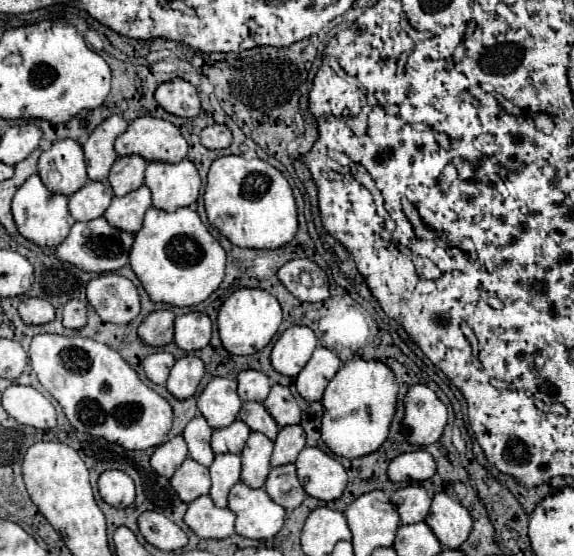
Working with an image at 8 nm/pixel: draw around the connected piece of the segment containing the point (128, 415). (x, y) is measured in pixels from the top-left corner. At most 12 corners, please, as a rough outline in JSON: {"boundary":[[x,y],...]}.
{"boundary":[[43,333],[29,359],[75,429],[157,447],[171,405],[119,351]]}

